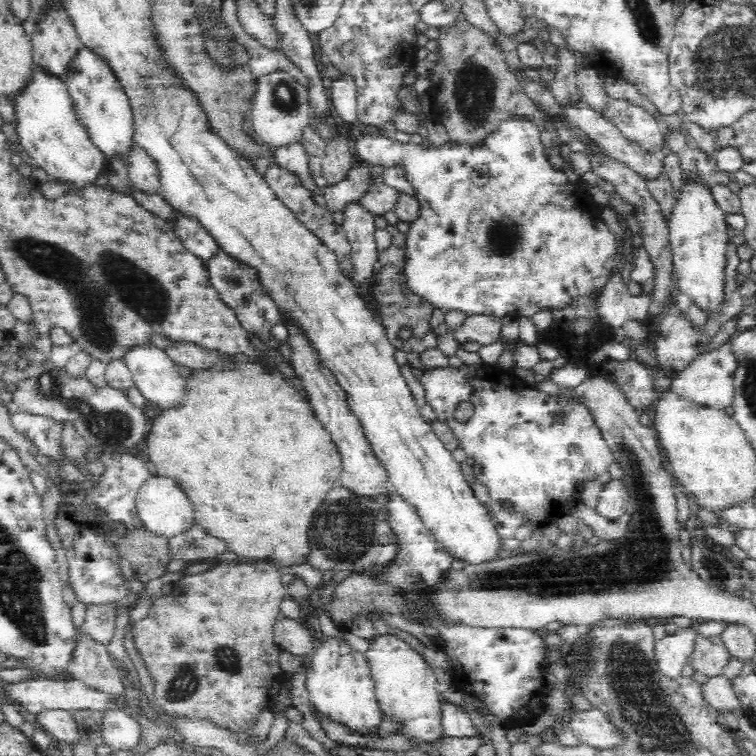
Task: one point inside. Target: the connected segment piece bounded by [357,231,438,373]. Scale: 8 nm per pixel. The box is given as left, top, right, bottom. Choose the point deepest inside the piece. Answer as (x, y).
(387, 295)

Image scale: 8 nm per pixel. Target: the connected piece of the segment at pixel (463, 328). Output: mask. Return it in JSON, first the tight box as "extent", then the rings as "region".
{"extent":[447,314,500,346],"region":[[[485,314],[467,315],[456,328],[450,328],[447,332],[461,345],[477,342],[484,346],[499,340],[500,320]]]}

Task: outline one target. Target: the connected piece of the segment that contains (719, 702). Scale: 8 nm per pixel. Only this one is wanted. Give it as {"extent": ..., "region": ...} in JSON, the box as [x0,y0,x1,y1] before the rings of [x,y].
{"extent":[702,674,743,713],"region":[[[723,674],[709,678],[702,685],[702,690],[706,702],[718,710],[730,710],[732,713],[736,713],[736,710],[743,710],[731,679],[726,678]]]}

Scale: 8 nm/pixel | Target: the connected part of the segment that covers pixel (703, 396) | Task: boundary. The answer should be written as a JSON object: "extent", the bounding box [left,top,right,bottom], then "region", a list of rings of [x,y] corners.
{"extent":[670,349,734,410],"region":[[[716,349],[712,353],[704,353],[702,356],[696,357],[688,366],[684,366],[682,370],[678,371],[672,377],[670,389],[702,406],[712,406],[723,410],[730,406],[730,398],[734,396],[734,389],[732,389],[734,370],[734,355],[730,349]]]}

